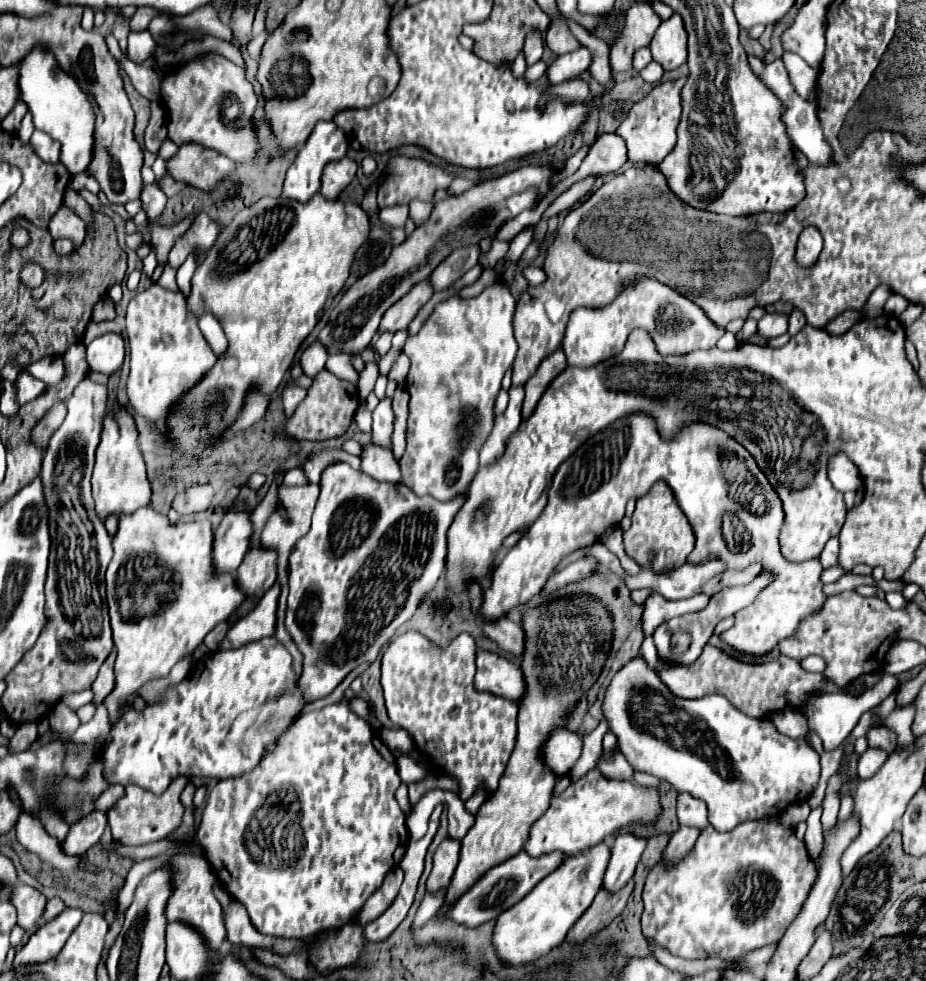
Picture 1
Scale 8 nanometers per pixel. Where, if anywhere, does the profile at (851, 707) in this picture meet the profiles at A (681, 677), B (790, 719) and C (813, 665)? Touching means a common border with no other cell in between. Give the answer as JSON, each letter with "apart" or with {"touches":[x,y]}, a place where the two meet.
{"A":{"touches":[808,699]},"B":{"touches":[805,718]},"C":"apart"}

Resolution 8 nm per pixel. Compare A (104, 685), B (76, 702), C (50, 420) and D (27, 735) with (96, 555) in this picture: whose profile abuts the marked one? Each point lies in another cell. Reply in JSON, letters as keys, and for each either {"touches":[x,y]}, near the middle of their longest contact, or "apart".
{"A":{"touches":[98,669]},"B":{"touches":[73,691]},"C":{"touches":[59,425]},"D":{"touches":[26,722]}}

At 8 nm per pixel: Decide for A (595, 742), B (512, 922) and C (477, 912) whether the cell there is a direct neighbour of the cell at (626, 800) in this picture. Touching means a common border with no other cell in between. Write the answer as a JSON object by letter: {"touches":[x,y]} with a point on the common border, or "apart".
{"A":{"touches":[584,774]},"B":{"touches":[587,849]},"C":{"touches":[545,853]}}

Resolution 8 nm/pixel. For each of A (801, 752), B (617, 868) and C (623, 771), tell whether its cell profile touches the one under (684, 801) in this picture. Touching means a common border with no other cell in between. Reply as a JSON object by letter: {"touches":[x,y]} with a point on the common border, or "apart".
{"A":{"touches":[701,800]},"B":"apart","C":"apart"}

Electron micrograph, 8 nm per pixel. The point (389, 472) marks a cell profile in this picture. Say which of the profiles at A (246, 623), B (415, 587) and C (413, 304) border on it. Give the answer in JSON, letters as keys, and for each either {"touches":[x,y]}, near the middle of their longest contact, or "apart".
{"A":"apart","B":{"touches":[379,480]},"C":"apart"}

